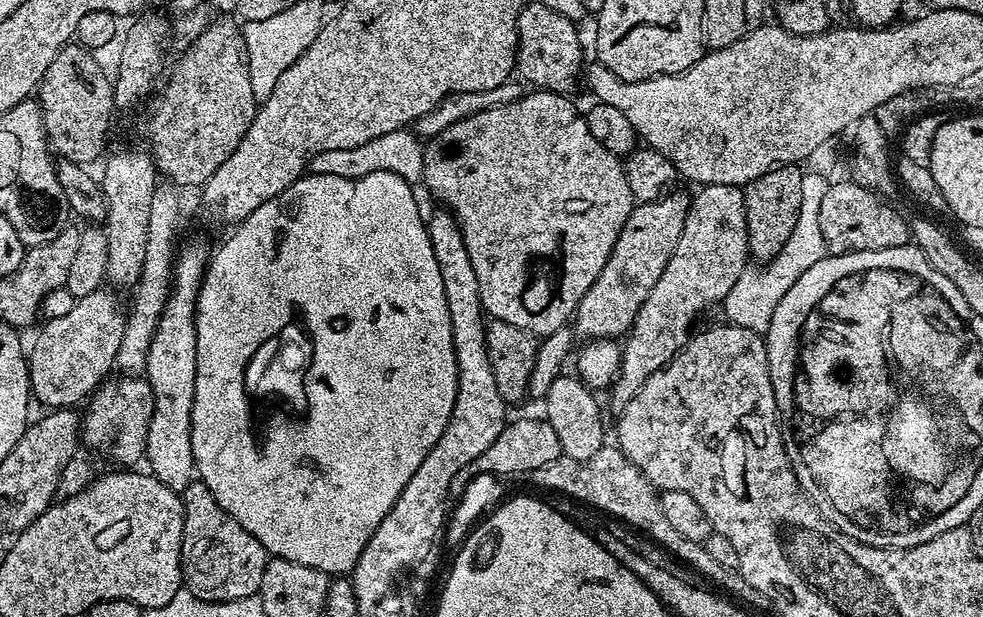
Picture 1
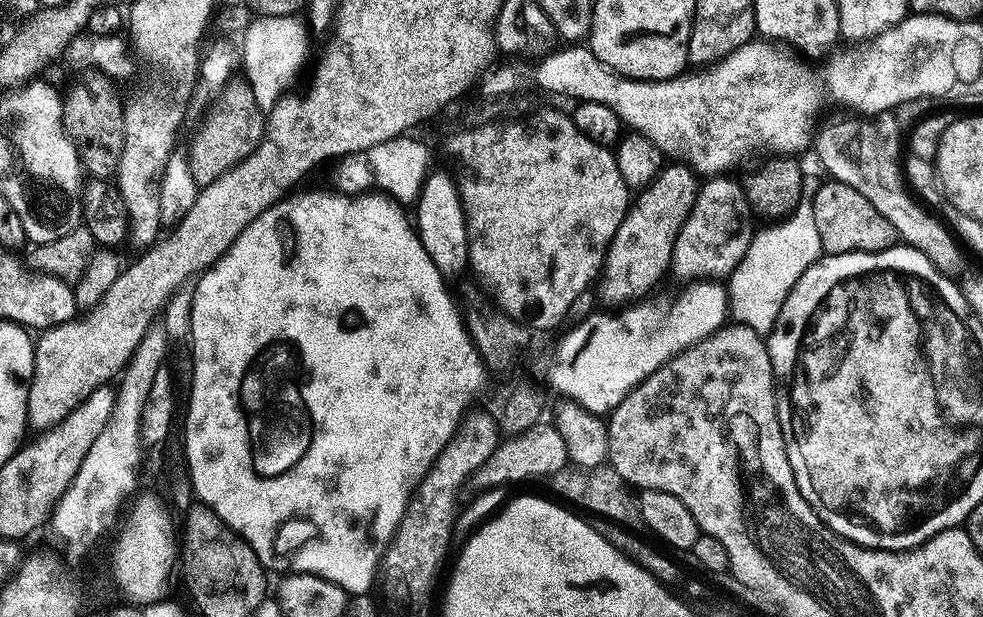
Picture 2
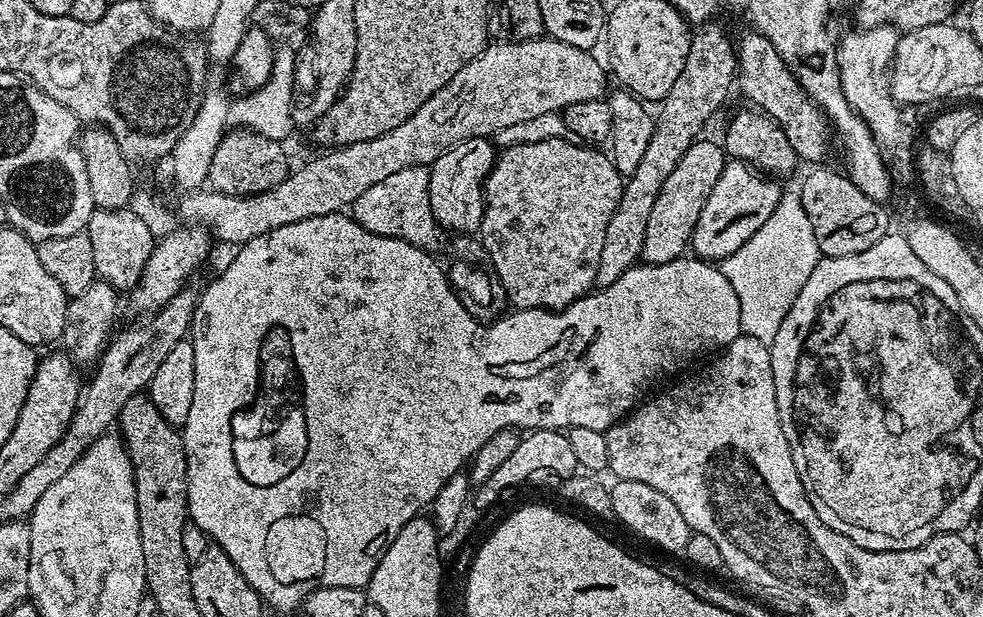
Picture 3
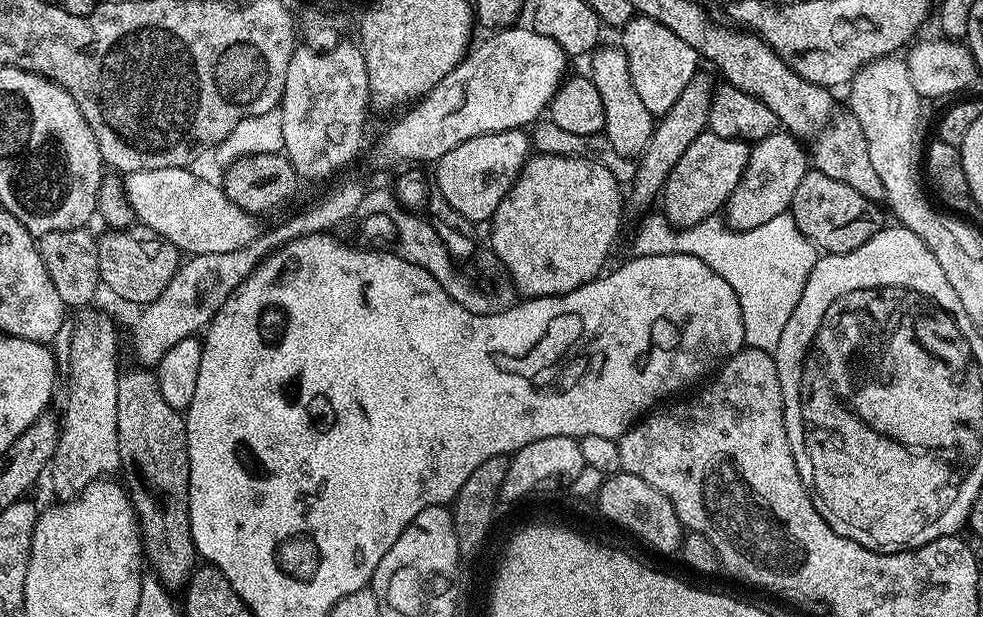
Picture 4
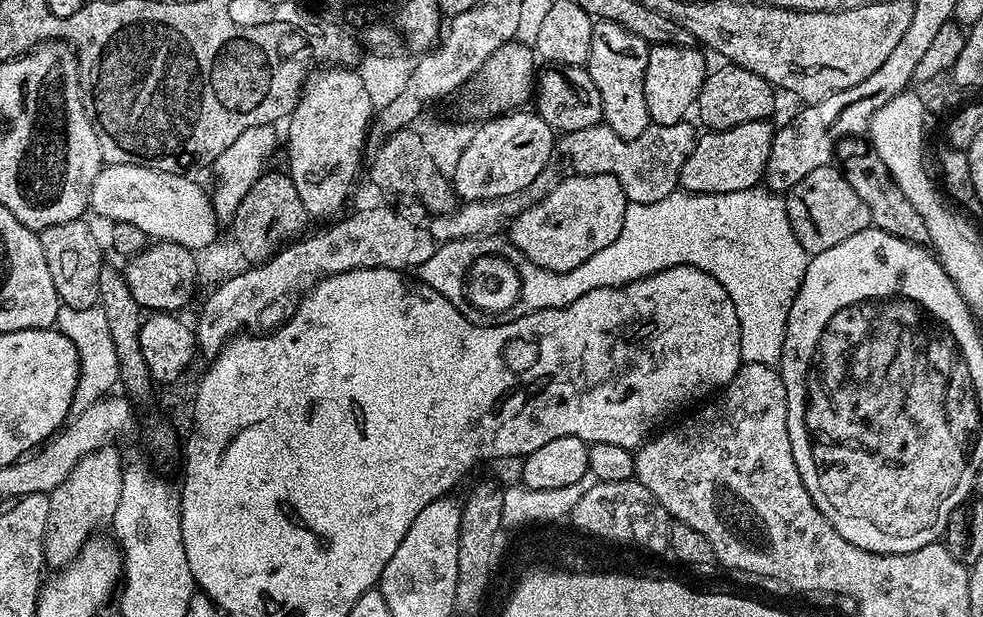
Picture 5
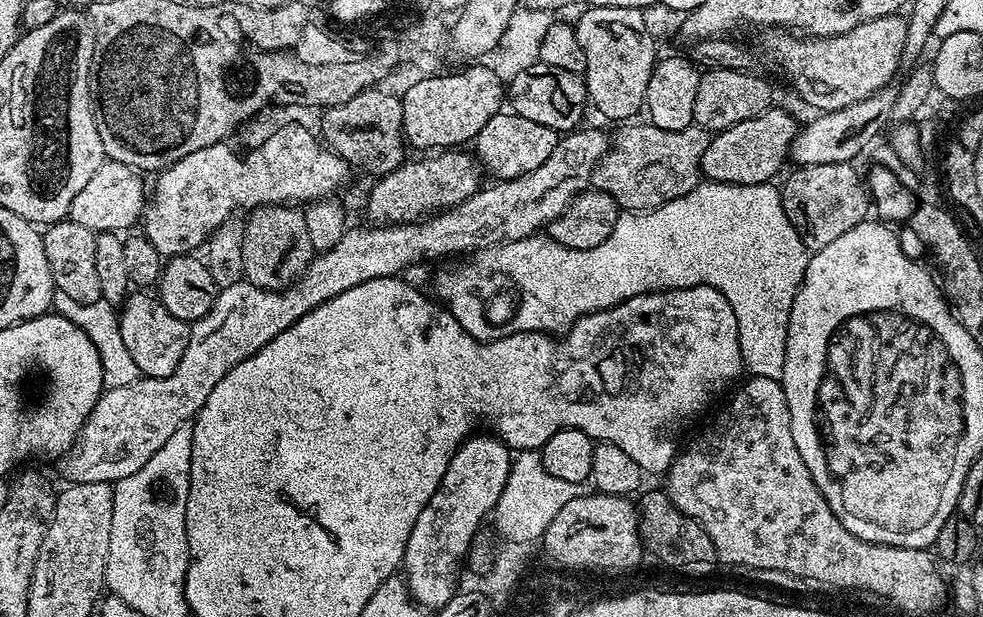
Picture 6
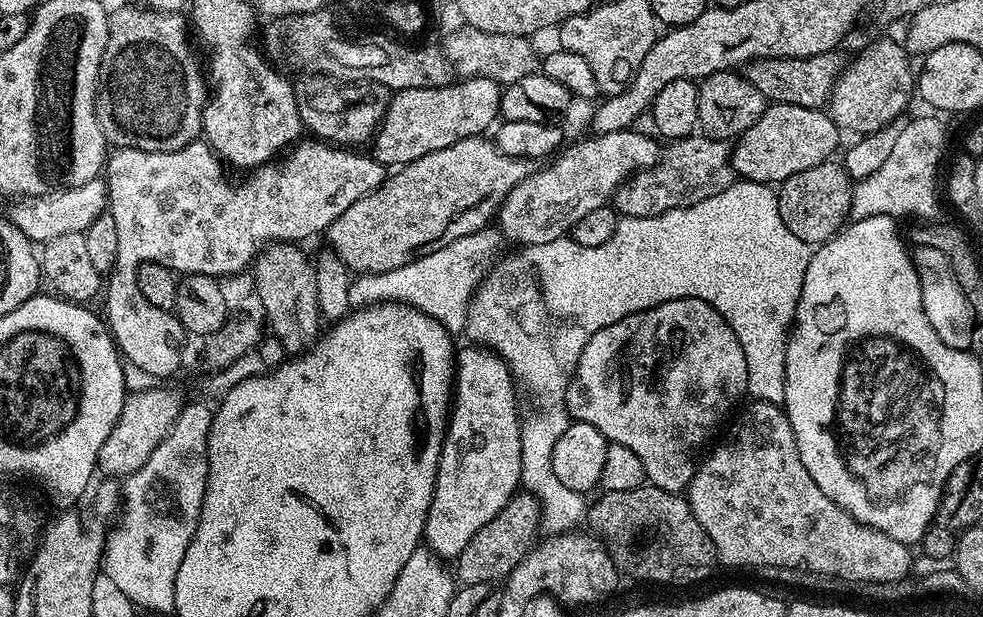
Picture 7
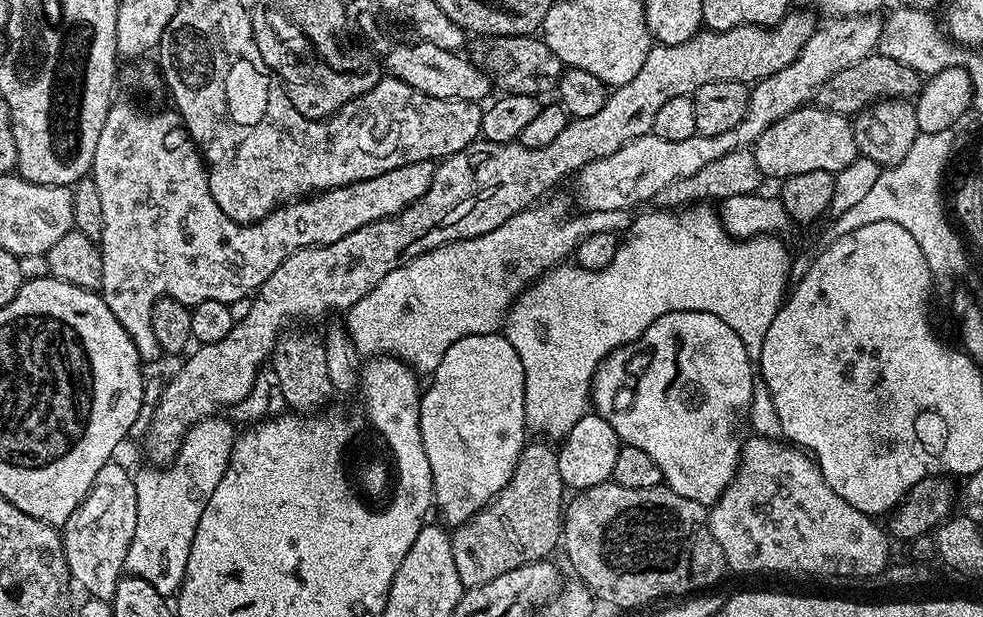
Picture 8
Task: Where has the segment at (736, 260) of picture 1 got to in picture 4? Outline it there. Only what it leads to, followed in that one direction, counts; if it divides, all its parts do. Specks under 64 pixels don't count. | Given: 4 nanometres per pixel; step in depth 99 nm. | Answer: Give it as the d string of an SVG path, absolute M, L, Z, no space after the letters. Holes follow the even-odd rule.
M777 130L751 145L746 170L726 205L727 227L737 232L754 230L754 226L762 226L762 222L770 222L770 218L791 209L794 190L810 170L809 153L804 153L800 144L803 143L797 137Z

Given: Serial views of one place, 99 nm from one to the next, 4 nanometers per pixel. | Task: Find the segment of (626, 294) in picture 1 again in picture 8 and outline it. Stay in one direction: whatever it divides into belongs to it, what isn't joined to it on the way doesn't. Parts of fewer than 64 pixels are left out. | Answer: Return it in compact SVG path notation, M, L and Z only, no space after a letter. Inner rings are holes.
M805 106L786 114L786 118L766 129L756 139L751 154L758 162L758 170L764 178L787 178L794 174L806 174L810 170L826 170L835 174L850 166L850 162L857 158L856 129L847 116L825 108Z

